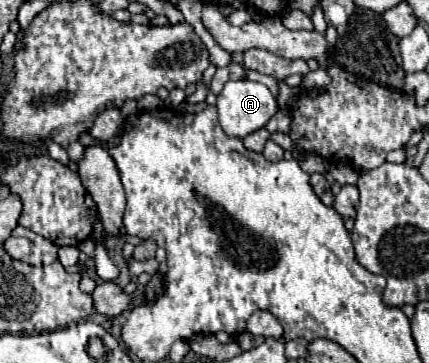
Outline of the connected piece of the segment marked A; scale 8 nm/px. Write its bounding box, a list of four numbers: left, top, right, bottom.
[217,80,277,138]

